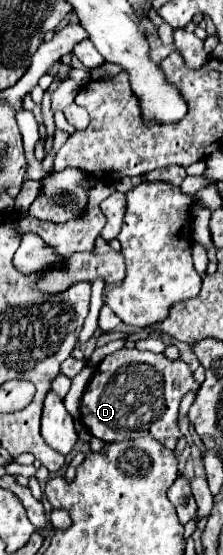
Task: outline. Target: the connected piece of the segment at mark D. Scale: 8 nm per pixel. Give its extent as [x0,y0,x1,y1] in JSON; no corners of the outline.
[80,347,200,449]

